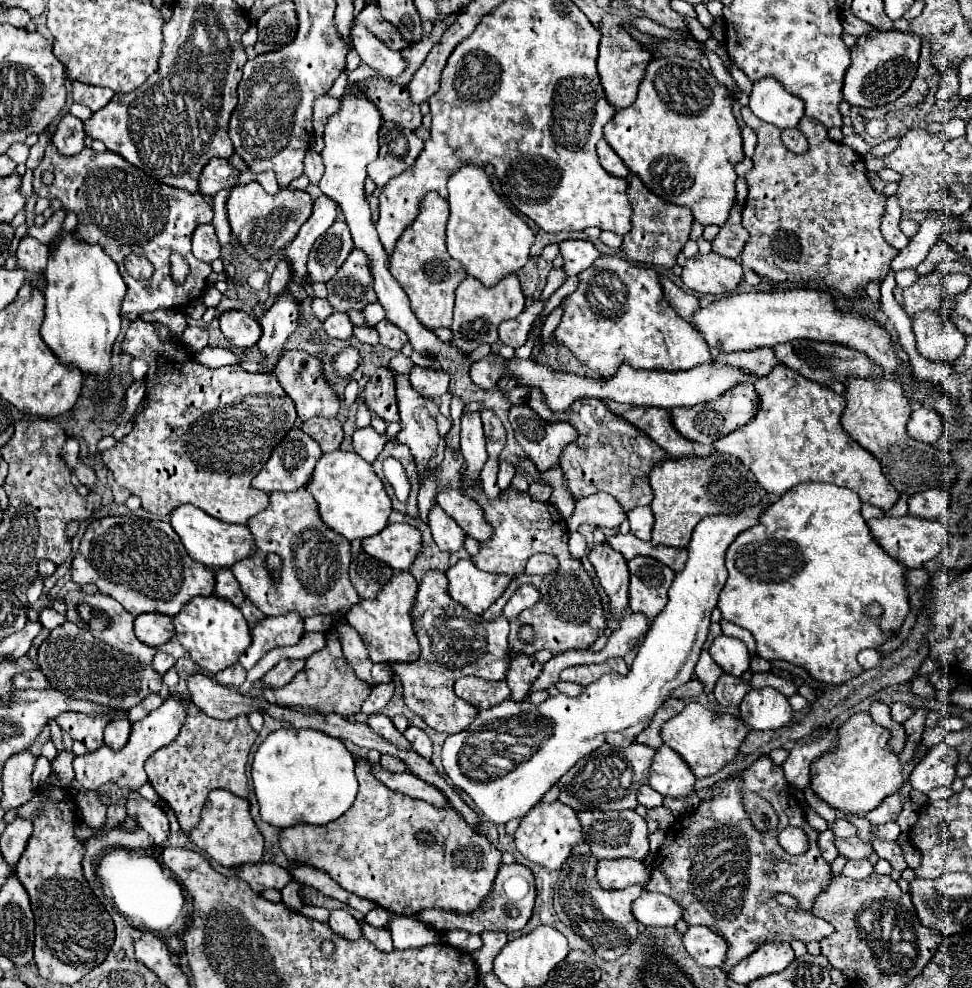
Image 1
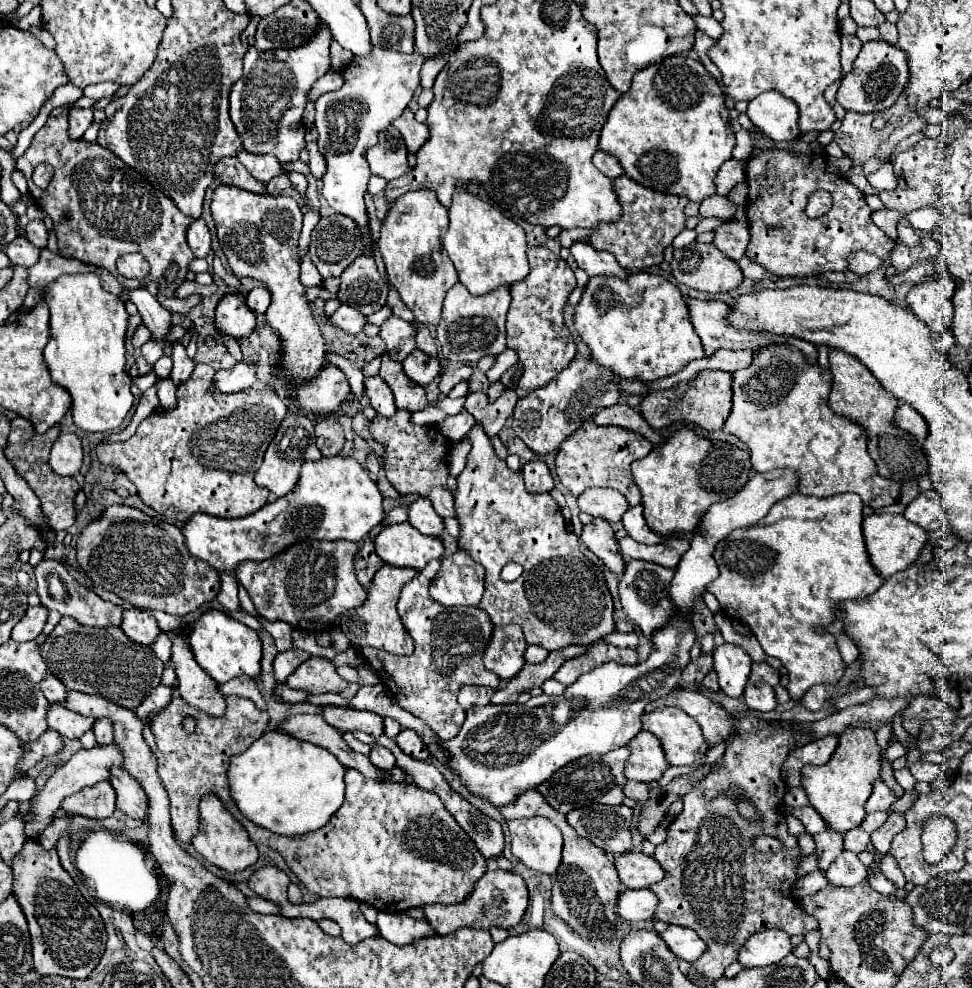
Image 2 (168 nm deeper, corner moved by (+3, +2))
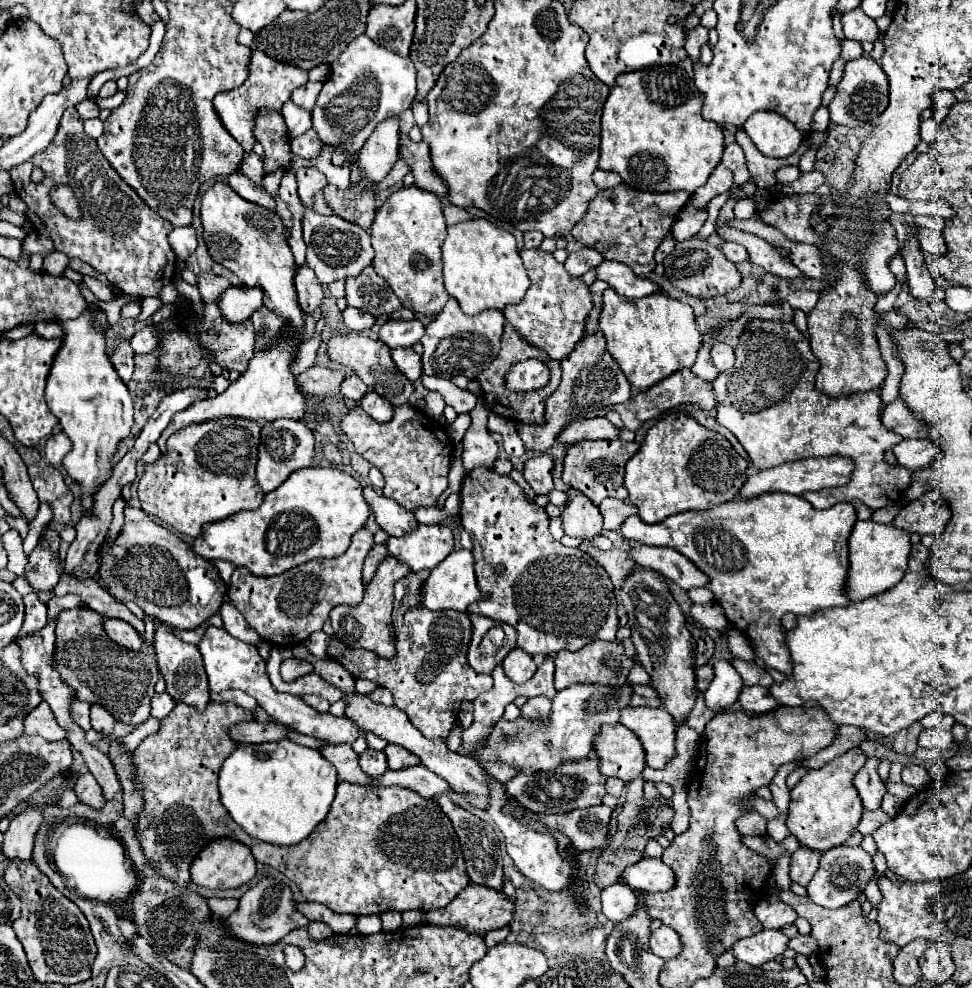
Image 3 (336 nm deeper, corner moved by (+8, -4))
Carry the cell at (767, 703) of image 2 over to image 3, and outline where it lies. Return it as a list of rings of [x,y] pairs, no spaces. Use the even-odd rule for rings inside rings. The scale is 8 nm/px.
[[[744,687],[740,697],[738,697],[738,703],[742,705],[742,709],[746,713],[768,713],[772,709],[778,707],[778,703],[774,701],[774,697],[770,695],[768,689],[762,689],[762,687]]]

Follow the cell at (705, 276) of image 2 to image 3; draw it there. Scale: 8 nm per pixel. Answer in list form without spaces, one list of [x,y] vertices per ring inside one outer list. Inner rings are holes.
[[[688,239],[688,241],[676,243],[676,249],[664,259],[664,275],[672,285],[676,285],[684,293],[690,293],[696,297],[726,295],[728,291],[736,289],[742,281],[734,263],[730,263],[724,257],[720,247],[708,245],[702,239]]]

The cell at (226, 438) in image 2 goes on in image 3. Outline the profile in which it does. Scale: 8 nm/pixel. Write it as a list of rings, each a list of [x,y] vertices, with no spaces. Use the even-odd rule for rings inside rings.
[[[224,417],[224,419],[212,419],[212,421],[192,423],[182,427],[168,439],[166,453],[160,453],[160,457],[154,463],[144,465],[138,483],[138,497],[142,503],[142,511],[158,519],[164,527],[170,527],[190,537],[198,537],[200,527],[204,523],[222,521],[238,511],[258,509],[260,503],[264,501],[264,493],[258,489],[256,483],[258,445],[260,445],[260,425],[256,421],[242,417],[240,419]]]

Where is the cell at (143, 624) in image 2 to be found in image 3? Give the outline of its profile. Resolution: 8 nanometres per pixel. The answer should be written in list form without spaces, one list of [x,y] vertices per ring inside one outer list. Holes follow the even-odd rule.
[[[106,619],[104,621],[106,625],[106,633],[112,641],[116,641],[118,645],[126,647],[126,649],[132,649],[132,651],[140,651],[142,645],[144,645],[144,639],[136,633],[136,629],[122,621],[122,619]]]

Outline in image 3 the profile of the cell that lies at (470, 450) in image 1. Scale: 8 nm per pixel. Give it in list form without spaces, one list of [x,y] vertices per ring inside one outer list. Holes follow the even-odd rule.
[[[474,467],[466,473],[460,491],[460,519],[472,537],[474,571],[482,597],[470,605],[468,613],[508,623],[518,631],[518,647],[536,655],[556,655],[558,651],[578,651],[594,639],[614,641],[618,631],[614,587],[608,573],[584,551],[564,547],[550,535],[550,519],[544,507],[526,499],[524,489],[510,477],[488,467]]]

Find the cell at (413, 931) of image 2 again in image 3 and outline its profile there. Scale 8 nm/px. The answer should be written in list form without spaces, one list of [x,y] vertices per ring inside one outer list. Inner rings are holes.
[[[364,915],[364,917],[358,917],[358,931],[364,933],[364,935],[372,935],[372,933],[378,933],[382,931],[382,921],[378,915]]]

